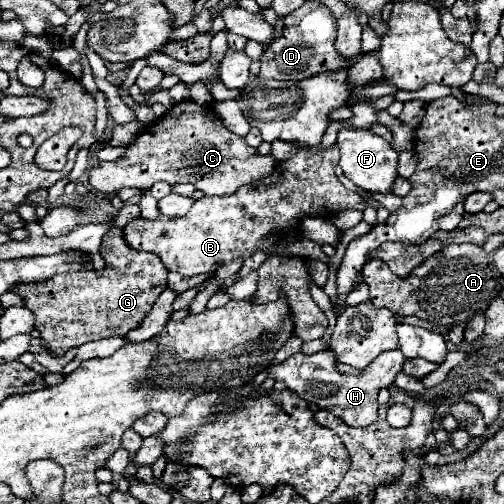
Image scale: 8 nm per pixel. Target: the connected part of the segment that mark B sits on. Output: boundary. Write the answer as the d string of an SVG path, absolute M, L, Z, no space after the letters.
M292 142L292 144L296 146L296 154L292 154L288 160L278 162L276 168L274 168L274 172L272 172L272 176L266 176L264 180L256 180L252 186L242 186L242 188L240 188L236 194L232 194L232 196L204 196L204 198L200 198L200 200L194 202L194 206L190 208L190 212L186 212L184 216L178 216L178 218L158 216L156 220L146 220L146 218L134 218L134 220L130 220L130 222L122 228L124 238L126 238L126 244L128 244L132 250L144 250L144 252L154 252L154 254L158 254L168 272L178 272L178 274L182 274L182 276L196 276L196 274L212 272L214 268L222 268L222 266L226 266L226 264L230 264L230 262L244 262L244 260L248 260L252 254L256 254L258 250L270 252L270 250L274 250L274 248L276 248L278 244L282 244L282 242L302 238L302 236L300 236L300 222L302 222L304 216L324 216L324 218L332 218L334 214L338 214L338 212L342 212L342 210L350 210L350 208L354 208L354 210L364 210L364 208L368 206L368 202L366 202L360 194L350 192L350 190L338 180L338 176L336 176L336 172L334 172L334 170L336 170L336 164L338 164L338 146L336 146L336 144L332 144L330 148L318 150L318 152L312 152L312 150L310 150L308 146L304 146L304 144L296 144L296 142Z

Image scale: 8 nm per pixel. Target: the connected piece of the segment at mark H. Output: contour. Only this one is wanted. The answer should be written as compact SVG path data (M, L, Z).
M332 350L328 352L318 352L318 354L292 354L284 362L270 364L266 370L276 382L284 382L288 390L296 392L300 398L306 402L314 404L320 410L328 410L334 416L342 418L348 426L370 426L376 420L376 394L380 388L388 388L394 384L396 374L402 370L404 354L400 350L390 350L380 354L364 374L360 376L350 376L350 374L340 374L336 370L336 358Z

